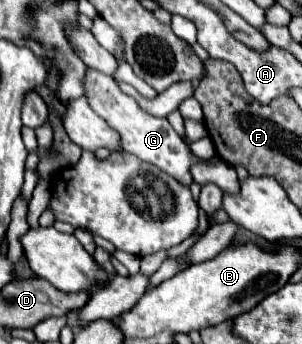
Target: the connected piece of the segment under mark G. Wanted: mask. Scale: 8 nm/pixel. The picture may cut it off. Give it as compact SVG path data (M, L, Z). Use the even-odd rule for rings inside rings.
M97 70L87 72L85 78L85 96L91 104L91 108L109 122L109 126L113 126L119 134L121 134L121 142L123 142L123 150L129 154L135 154L139 160L149 162L157 168L161 168L165 174L169 174L171 178L175 178L179 184L183 186L191 186L193 176L191 176L191 166L199 164L199 162L207 162L207 164L217 164L219 156L213 156L209 160L203 160L199 156L195 156L189 148L189 144L173 130L173 126L169 124L167 118L155 118L143 110L139 110L139 106L135 104L133 98L125 96L119 88L117 82L113 78L107 78L105 74L99 74Z

